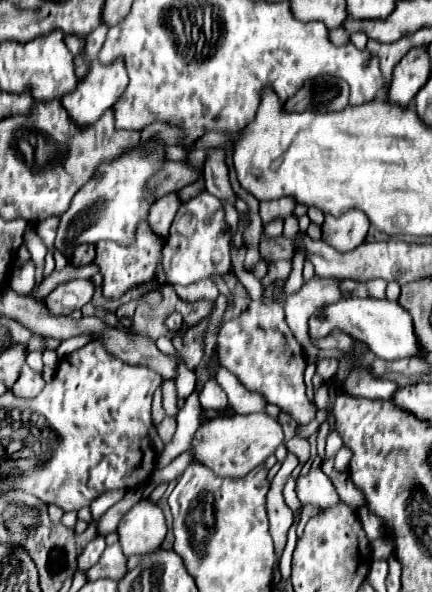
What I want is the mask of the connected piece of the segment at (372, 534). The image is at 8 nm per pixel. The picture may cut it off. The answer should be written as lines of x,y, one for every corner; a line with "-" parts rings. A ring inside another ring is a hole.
365,506
359,508
357,514
359,514
359,520
363,524
363,530
365,530
369,542
373,542
373,540
383,536
383,526
381,526
381,520
377,520
377,516
371,516
371,512

